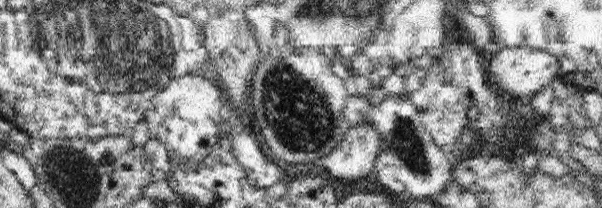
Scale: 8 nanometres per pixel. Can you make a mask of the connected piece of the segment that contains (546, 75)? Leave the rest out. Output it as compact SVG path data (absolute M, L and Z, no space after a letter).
M512 43L510 46L501 47L499 57L495 65L487 66L488 77L491 83L499 81L501 87L507 87L509 91L517 95L534 96L545 89L547 85L561 86L561 60L554 53L535 47Z

